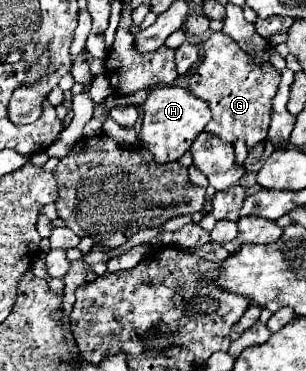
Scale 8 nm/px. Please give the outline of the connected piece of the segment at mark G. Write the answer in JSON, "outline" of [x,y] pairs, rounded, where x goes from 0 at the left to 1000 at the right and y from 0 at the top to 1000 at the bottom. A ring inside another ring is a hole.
{"outline":[[[696,86],[663,119],[663,162],[644,178],[637,199],[618,210],[624,248],[670,270],[690,291],[690,329],[670,340],[670,356],[709,367],[729,383],[801,377],[807,404],[827,404],[873,372],[892,264],[912,232],[912,189],[886,167],[840,167],[814,140],[735,97],[729,86]]]}

